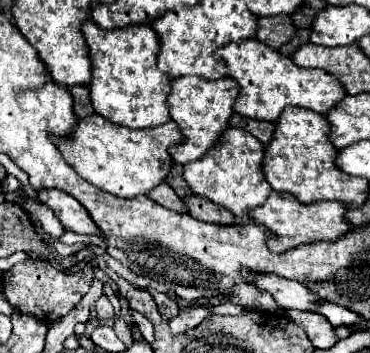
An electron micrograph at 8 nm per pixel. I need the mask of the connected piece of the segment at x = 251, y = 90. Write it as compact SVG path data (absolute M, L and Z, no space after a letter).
M257 39L225 45L223 59L227 61L227 75L231 75L241 85L235 111L251 119L277 121L283 109L289 105L327 115L335 105L339 105L337 101L343 101L347 95L343 85L339 85L339 81L335 81L327 71L299 67L291 57L267 47Z

